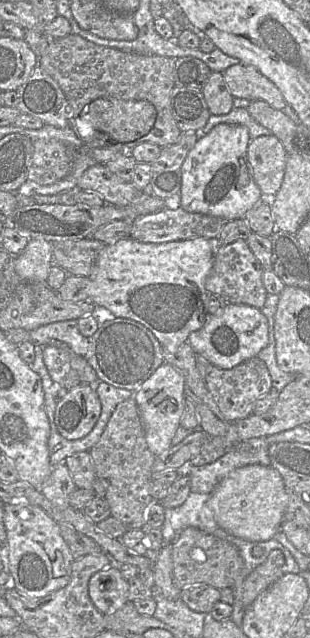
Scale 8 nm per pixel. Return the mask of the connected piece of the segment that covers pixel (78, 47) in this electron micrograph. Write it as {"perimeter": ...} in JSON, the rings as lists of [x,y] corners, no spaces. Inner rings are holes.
{"perimeter":[[[72,33],[61,39],[50,40],[45,52],[39,57],[38,65],[58,83],[63,91],[68,102],[70,127],[73,128],[75,134],[79,132],[78,121],[80,121],[80,124],[83,123],[80,120],[82,110],[95,99],[116,98],[122,100],[146,100],[150,102],[156,110],[156,120],[148,134],[127,143],[108,142],[109,146],[116,144],[115,148],[122,152],[122,154],[131,154],[132,149],[142,143],[149,142],[163,148],[176,143],[180,137],[181,131],[172,115],[170,105],[170,94],[175,87],[173,78],[175,60],[176,58],[127,53],[115,48],[99,46]]]}

